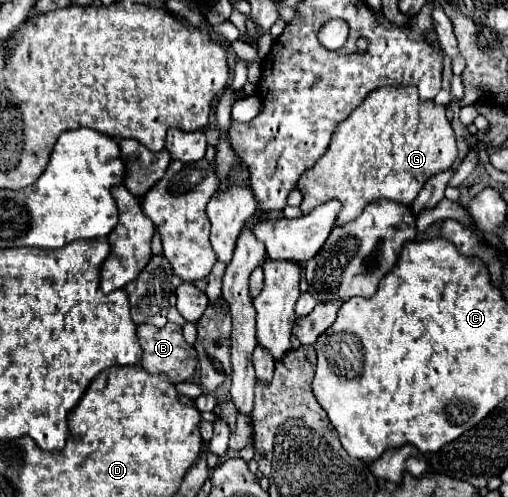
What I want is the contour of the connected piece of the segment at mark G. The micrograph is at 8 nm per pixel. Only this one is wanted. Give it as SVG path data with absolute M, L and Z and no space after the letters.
M415 86L377 88L337 126L329 150L317 166L299 178L297 188L303 194L301 210L307 214L329 200L339 200L343 208L337 224L345 224L379 198L411 206L423 184L441 170L449 170L455 160L457 144L445 116L445 106L437 106L433 100L421 102Z

